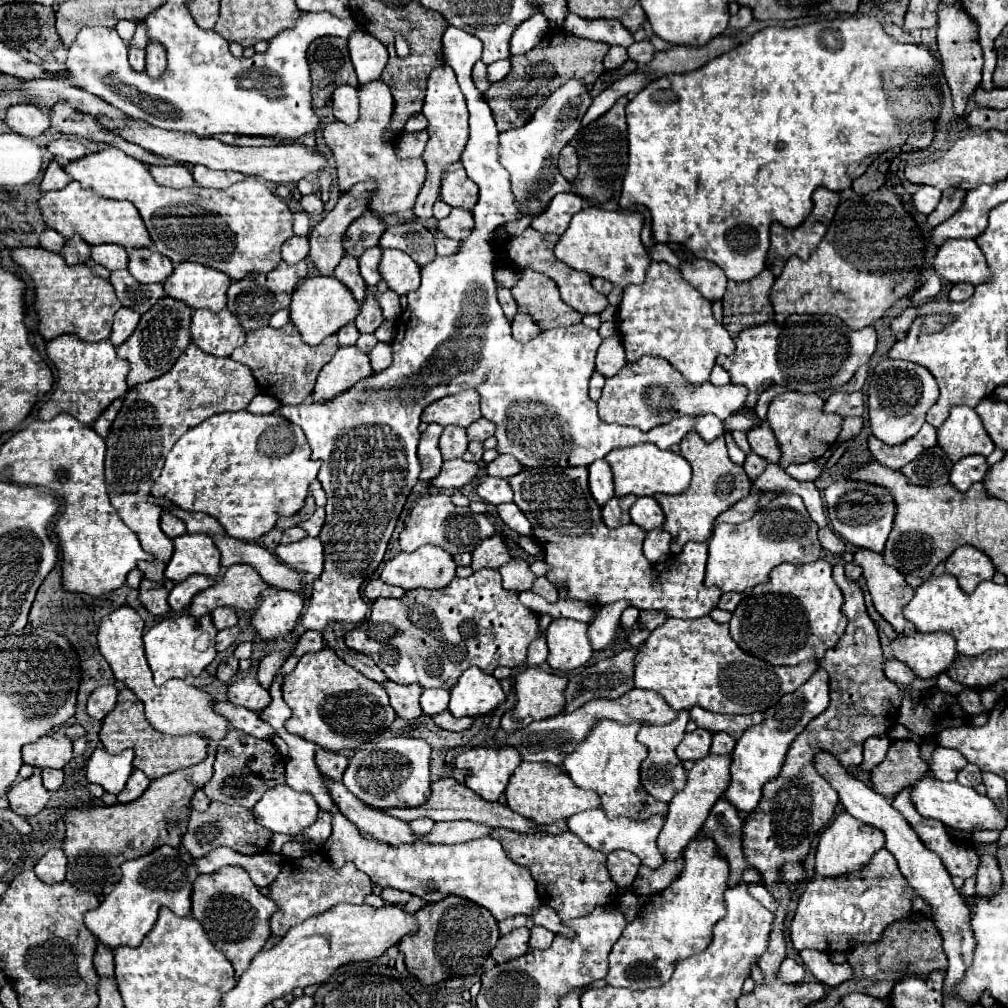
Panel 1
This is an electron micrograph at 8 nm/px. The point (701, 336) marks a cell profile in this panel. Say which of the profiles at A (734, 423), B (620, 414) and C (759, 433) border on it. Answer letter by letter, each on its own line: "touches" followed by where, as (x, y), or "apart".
A: apart
B: touches (672, 365)
C: apart

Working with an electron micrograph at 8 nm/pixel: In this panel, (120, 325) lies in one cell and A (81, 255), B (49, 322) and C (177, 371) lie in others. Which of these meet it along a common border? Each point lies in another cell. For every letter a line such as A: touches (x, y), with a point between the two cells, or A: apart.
A: apart
B: touches (112, 322)
C: apart

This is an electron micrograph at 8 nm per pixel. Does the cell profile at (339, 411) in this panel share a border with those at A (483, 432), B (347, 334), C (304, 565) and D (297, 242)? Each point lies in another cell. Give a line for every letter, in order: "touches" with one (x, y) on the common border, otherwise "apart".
A: touches (492, 423)
B: apart
C: touches (323, 556)
D: apart

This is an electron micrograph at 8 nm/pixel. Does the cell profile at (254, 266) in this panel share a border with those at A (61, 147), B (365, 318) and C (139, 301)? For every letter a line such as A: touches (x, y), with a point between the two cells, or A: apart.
A: touches (76, 159)
B: apart
C: apart

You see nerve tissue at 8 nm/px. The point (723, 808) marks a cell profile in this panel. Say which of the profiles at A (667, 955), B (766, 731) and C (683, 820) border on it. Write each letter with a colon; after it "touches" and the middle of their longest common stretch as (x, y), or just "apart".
A: touches (720, 853)
B: touches (731, 803)
C: touches (710, 812)

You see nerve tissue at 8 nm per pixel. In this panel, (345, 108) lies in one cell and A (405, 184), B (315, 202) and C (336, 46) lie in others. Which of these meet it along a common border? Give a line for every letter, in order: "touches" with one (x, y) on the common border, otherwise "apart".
A: touches (359, 111)
B: apart
C: touches (341, 85)

